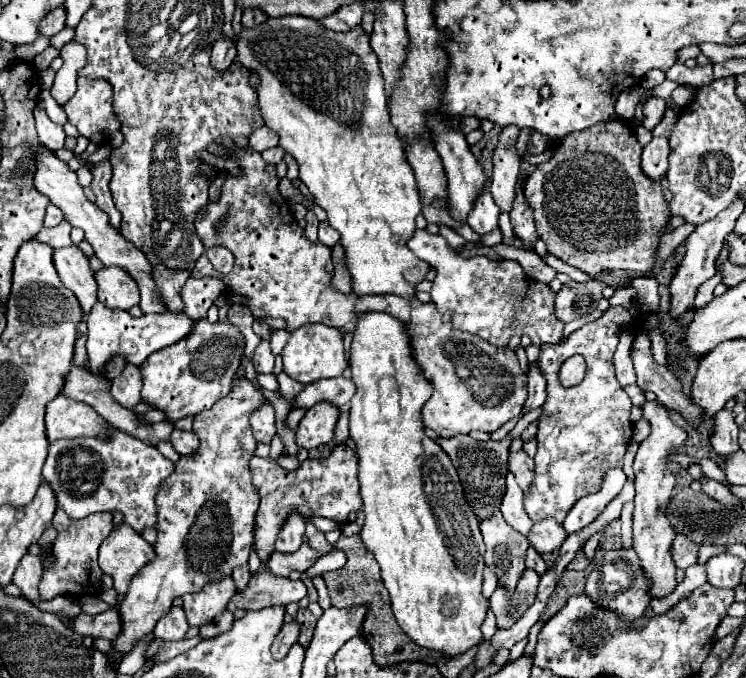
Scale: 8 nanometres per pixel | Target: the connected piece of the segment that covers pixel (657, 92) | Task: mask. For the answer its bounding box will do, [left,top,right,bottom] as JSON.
[648,79,678,101]

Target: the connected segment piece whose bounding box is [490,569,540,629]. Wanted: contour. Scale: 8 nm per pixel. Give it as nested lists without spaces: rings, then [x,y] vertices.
[[[526,569],[516,583],[516,591],[510,595],[504,587],[496,587],[490,597],[490,607],[496,615],[498,629],[510,629],[524,611],[536,601],[536,589],[540,583],[540,575],[532,569]]]

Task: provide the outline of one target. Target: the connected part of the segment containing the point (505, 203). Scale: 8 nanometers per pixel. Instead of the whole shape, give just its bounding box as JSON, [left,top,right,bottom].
[490,125,522,213]

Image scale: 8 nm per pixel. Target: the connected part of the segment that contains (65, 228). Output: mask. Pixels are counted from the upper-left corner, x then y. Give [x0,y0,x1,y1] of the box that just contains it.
[34,221,70,249]

